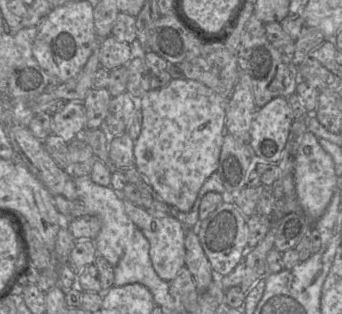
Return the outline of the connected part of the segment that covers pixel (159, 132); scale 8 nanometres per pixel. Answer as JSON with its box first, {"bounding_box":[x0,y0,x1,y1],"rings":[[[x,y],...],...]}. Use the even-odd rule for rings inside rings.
{"bounding_box":[134,77,227,212],"rings":[[[177,77],[172,78],[164,87],[150,89],[137,98],[142,112],[142,128],[134,143],[135,167],[146,178],[156,195],[170,208],[181,212],[190,211],[204,182],[217,171],[226,133],[227,97],[198,81]]]}

